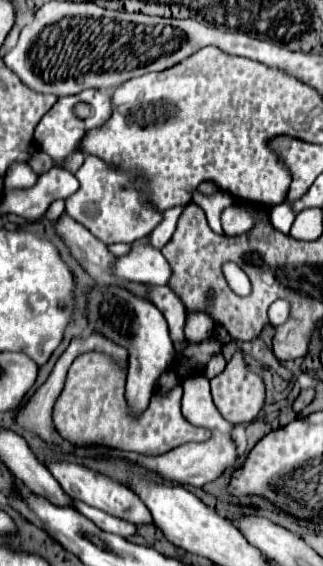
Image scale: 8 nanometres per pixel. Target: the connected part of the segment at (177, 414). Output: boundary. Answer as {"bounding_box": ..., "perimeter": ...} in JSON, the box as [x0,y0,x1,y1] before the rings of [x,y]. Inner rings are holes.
{"bounding_box":[52,353,210,455],"perimeter":[[[84,353],[74,359],[68,369],[66,383],[52,409],[52,423],[56,431],[76,447],[100,445],[120,451],[134,451],[140,455],[160,455],[188,441],[206,441],[210,431],[188,423],[180,411],[182,385],[174,387],[164,397],[152,397],[148,409],[132,419],[124,399],[126,369],[120,369],[108,355]]]}

